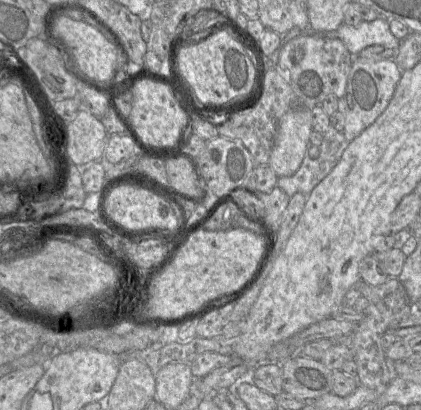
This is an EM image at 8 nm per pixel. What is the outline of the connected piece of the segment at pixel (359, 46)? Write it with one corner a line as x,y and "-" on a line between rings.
384,17
373,21
363,20
358,25
343,23
334,31
315,33
340,39
353,56
358,56
363,49
372,45
398,49
400,43
390,30
389,21

